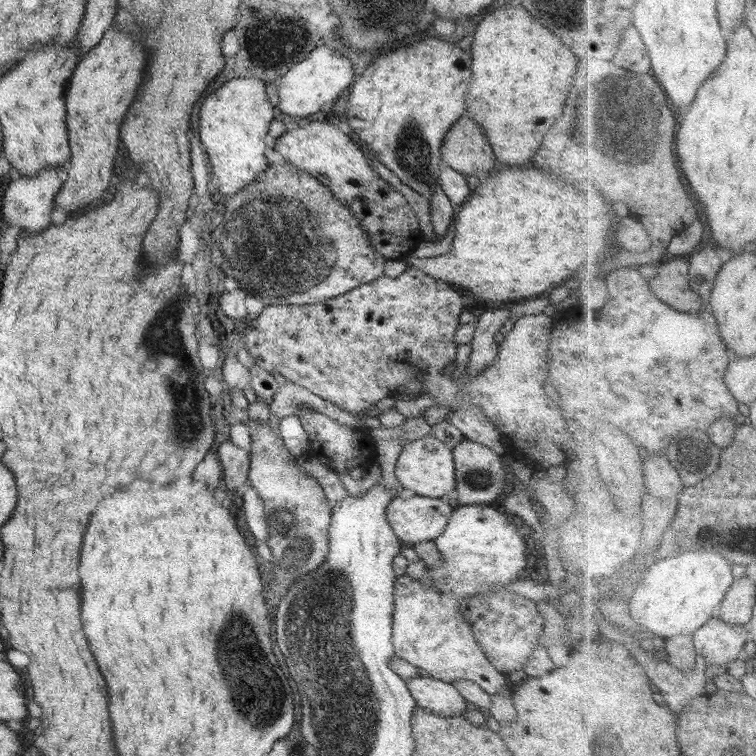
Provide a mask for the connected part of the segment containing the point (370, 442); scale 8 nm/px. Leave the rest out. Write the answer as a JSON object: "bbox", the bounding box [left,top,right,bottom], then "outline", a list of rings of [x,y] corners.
{"bbox":[298,411,376,474],"outline":[[[308,411],[308,413],[298,417],[306,435],[308,435],[309,448],[307,454],[316,457],[328,469],[332,469],[338,474],[344,474],[350,472],[354,467],[366,469],[376,460],[375,441],[362,428],[355,429],[342,425],[316,411]]]}

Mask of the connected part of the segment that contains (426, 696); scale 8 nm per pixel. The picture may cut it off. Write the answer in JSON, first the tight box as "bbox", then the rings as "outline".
{"bbox":[406,676,468,717],"outline":[[[422,676],[406,682],[408,691],[416,699],[418,707],[445,717],[461,716],[468,710],[468,701],[452,683]]]}

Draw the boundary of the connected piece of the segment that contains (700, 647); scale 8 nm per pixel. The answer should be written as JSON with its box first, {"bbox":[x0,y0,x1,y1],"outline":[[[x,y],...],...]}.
{"bbox":[695,614,752,668],"outline":[[[719,614],[695,633],[695,646],[699,655],[708,659],[711,668],[726,667],[740,658],[746,644],[752,640],[749,628],[733,626]]]}

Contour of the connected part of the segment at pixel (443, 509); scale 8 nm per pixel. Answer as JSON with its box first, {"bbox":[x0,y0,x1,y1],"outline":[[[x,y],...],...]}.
{"bbox":[386,495,453,544],"outline":[[[414,495],[410,498],[394,497],[386,506],[386,518],[394,535],[404,544],[433,541],[439,537],[453,512],[447,499]]]}

